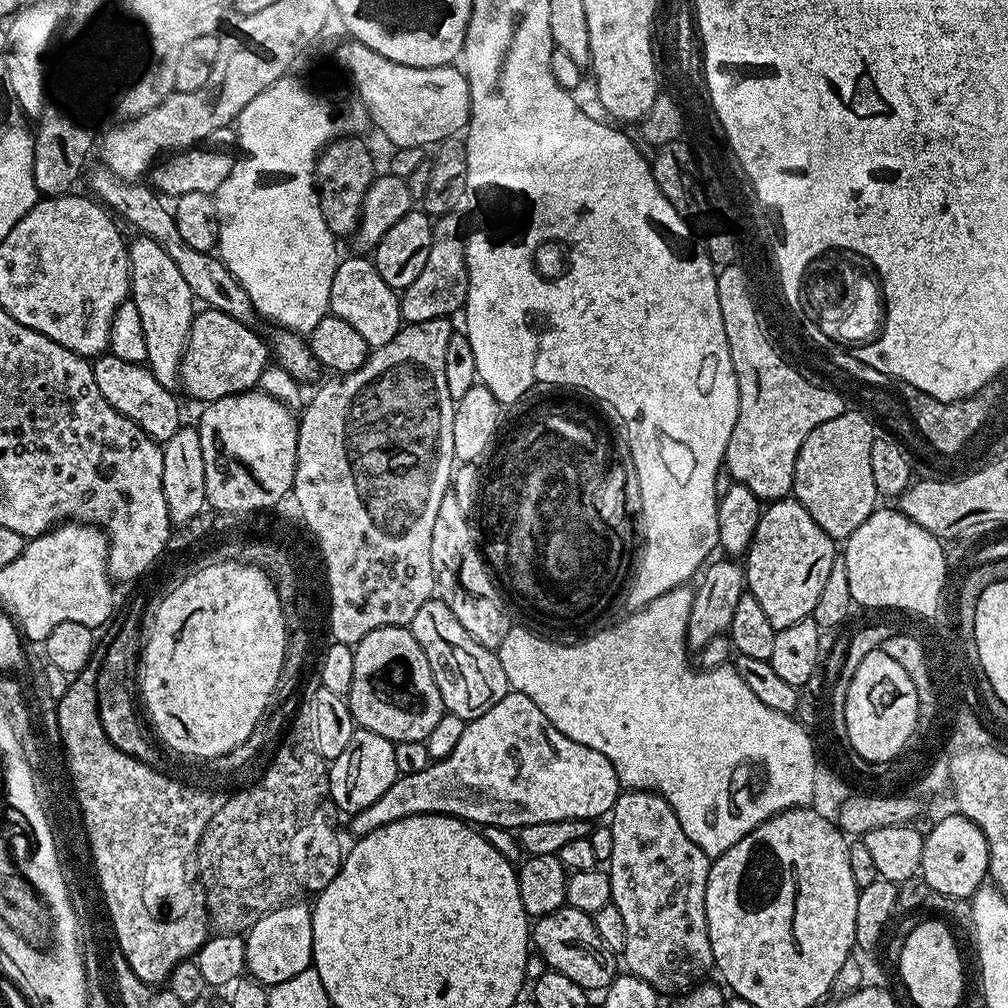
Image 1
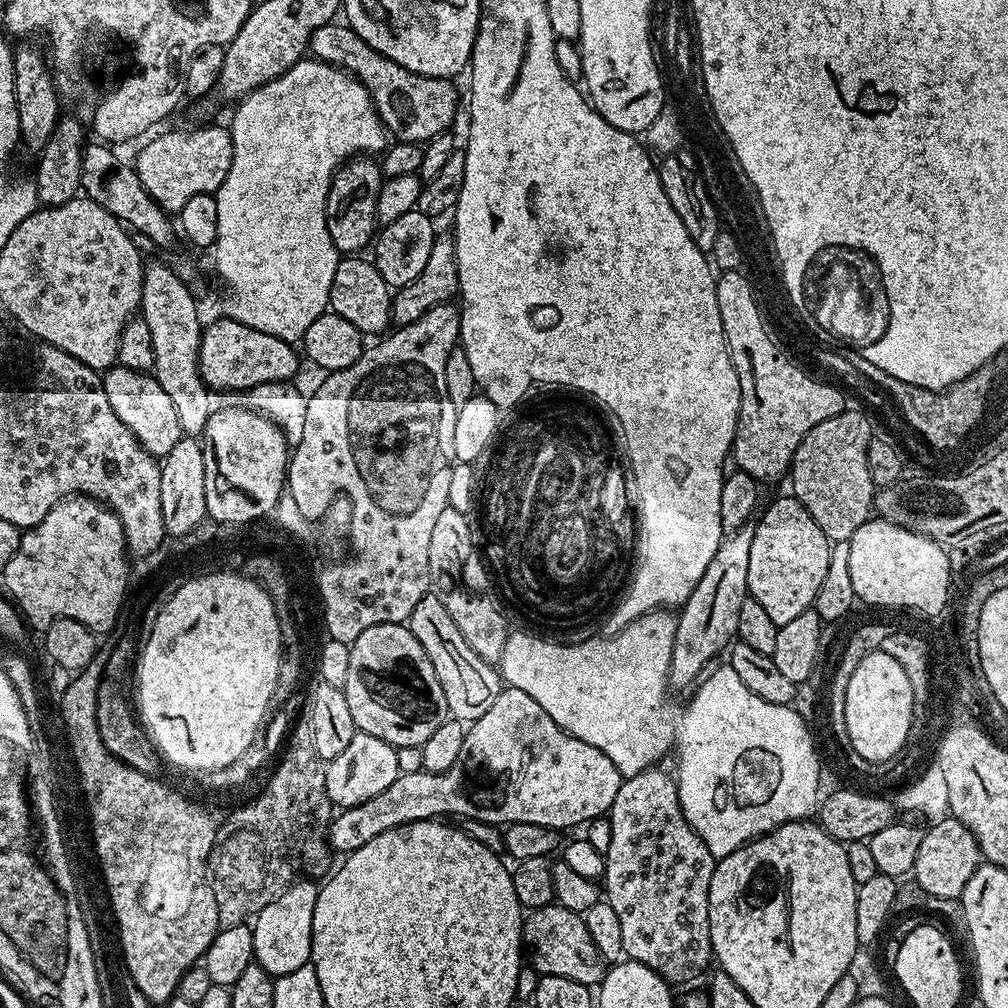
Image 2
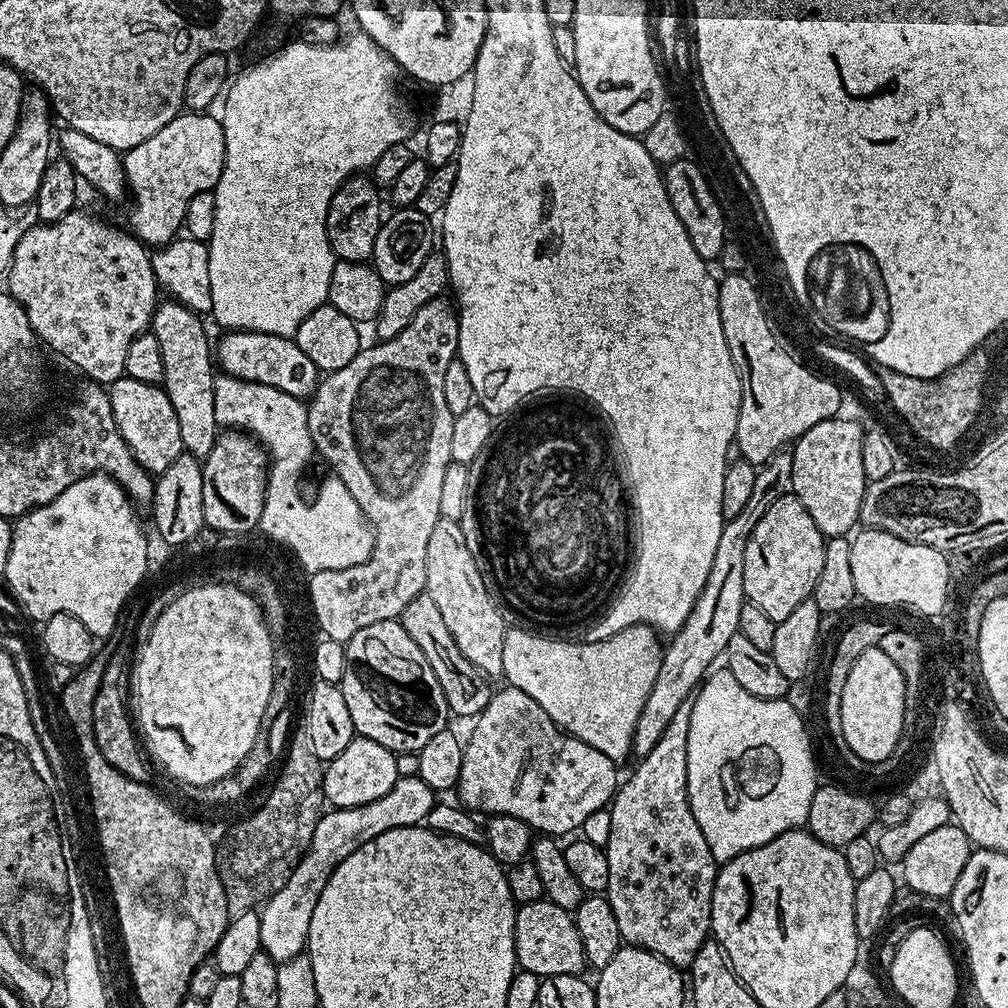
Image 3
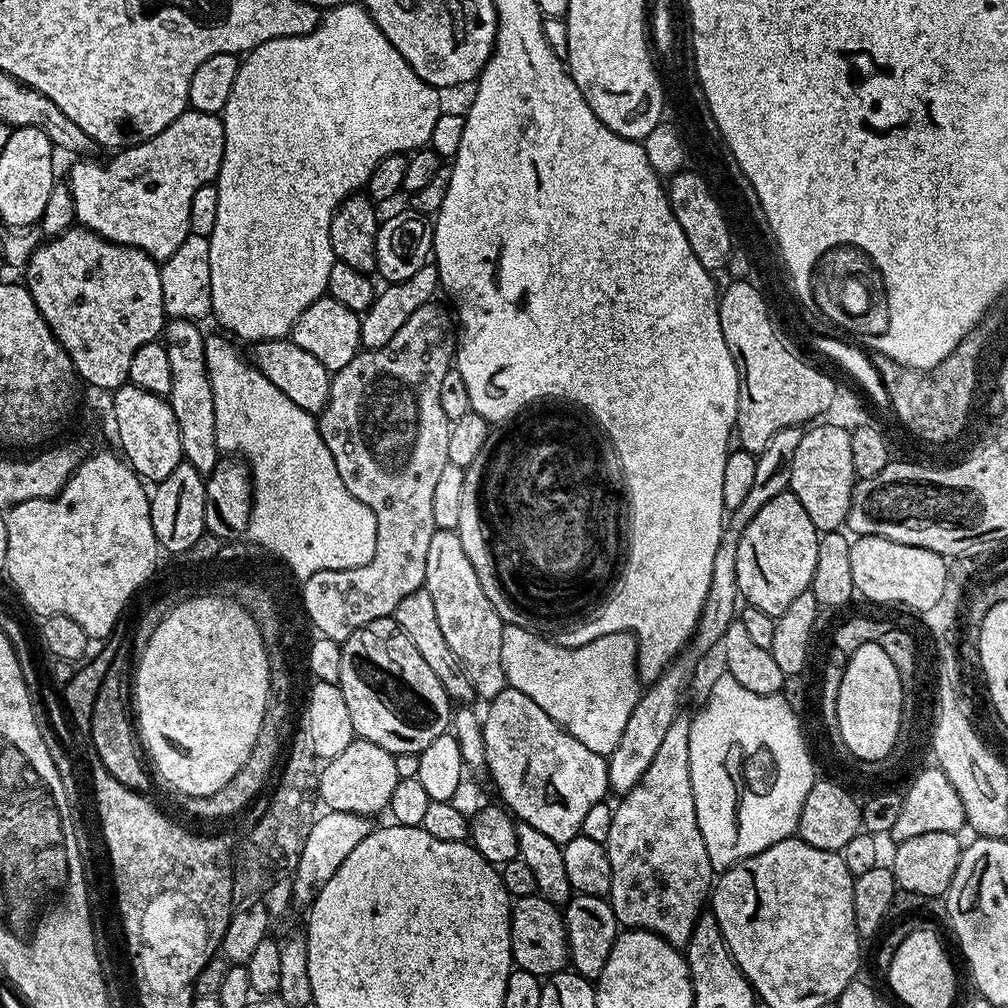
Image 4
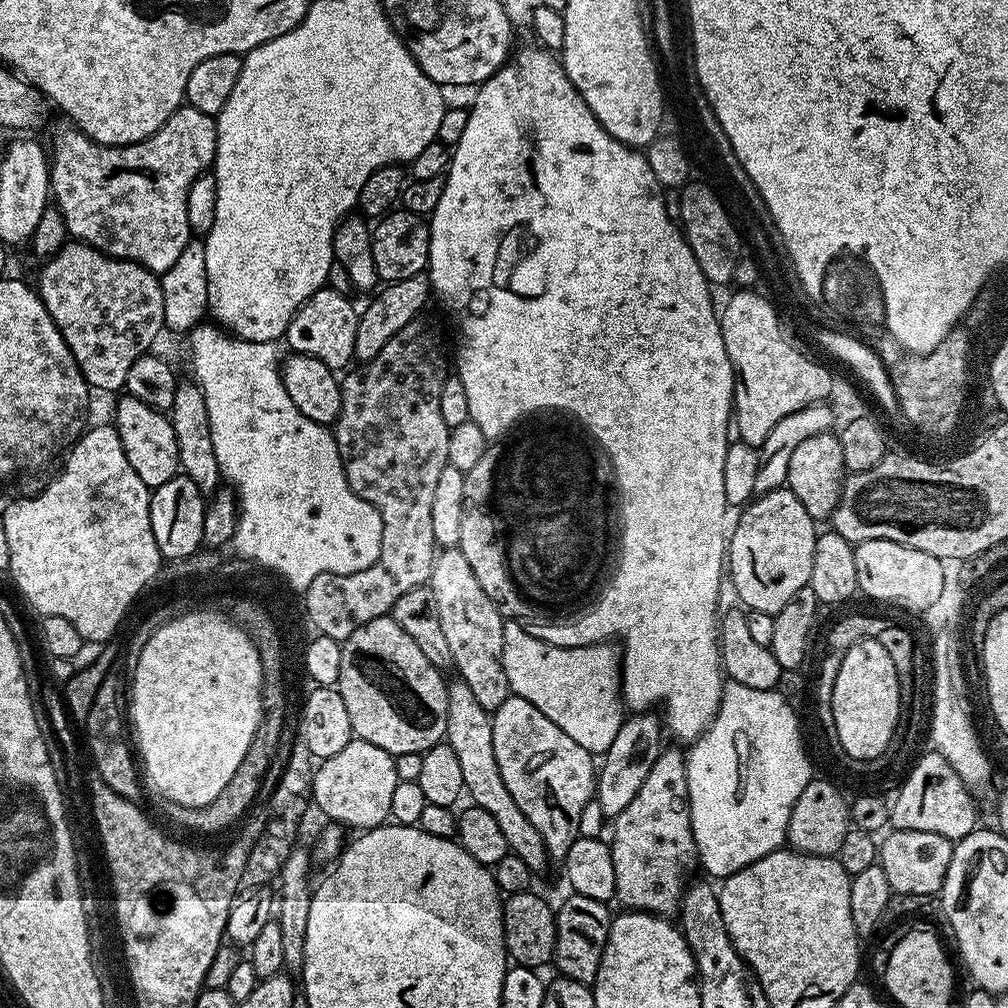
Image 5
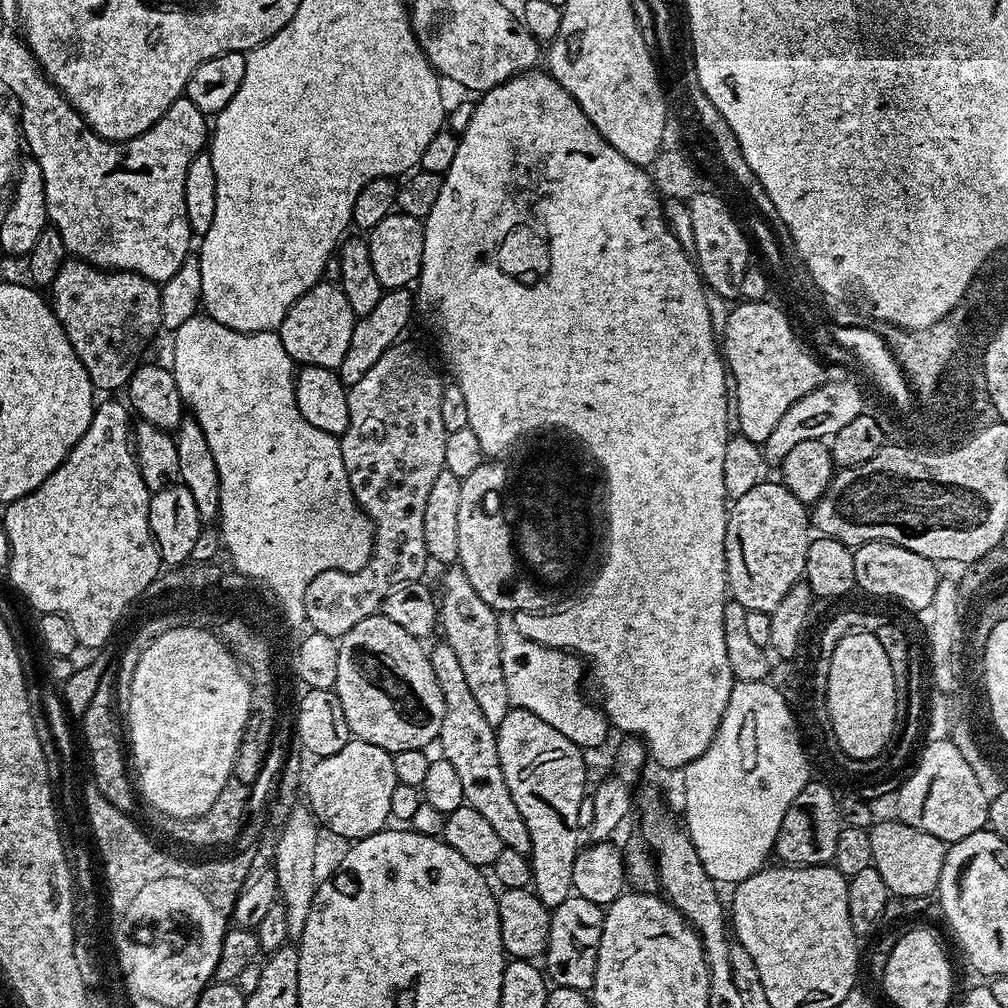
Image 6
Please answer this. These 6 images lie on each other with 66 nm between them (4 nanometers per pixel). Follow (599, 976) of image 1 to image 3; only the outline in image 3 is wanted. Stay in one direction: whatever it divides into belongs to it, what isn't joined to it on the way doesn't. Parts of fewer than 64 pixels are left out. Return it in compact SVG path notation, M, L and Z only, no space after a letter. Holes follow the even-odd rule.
M546 898L517 907L514 918L514 950L517 965L523 971L541 978L558 974L579 976L586 968L575 915L562 906L554 906L554 902Z

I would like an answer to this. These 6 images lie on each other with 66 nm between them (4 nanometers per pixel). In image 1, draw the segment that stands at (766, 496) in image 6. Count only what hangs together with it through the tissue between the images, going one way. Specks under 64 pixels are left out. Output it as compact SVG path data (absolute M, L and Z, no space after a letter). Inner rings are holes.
M794 498L773 500L761 511L756 533L746 553L746 588L758 598L770 626L777 630L811 617L830 566L838 559L838 544L810 518Z

